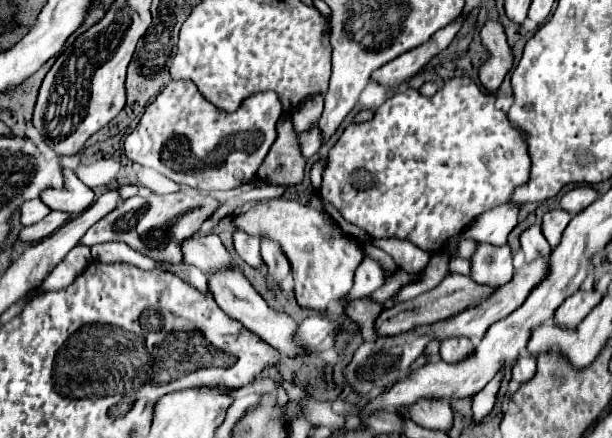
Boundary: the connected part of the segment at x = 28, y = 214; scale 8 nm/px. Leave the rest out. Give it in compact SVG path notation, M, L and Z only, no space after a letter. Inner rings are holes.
M31 199L31 201L25 201L19 209L19 215L21 215L21 223L23 225L35 225L39 223L51 209L41 201L41 199Z

